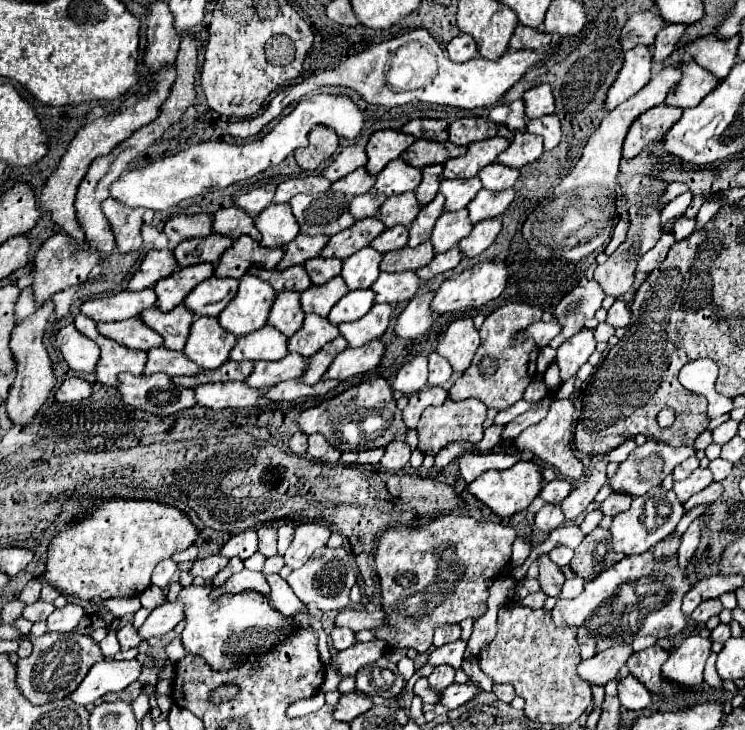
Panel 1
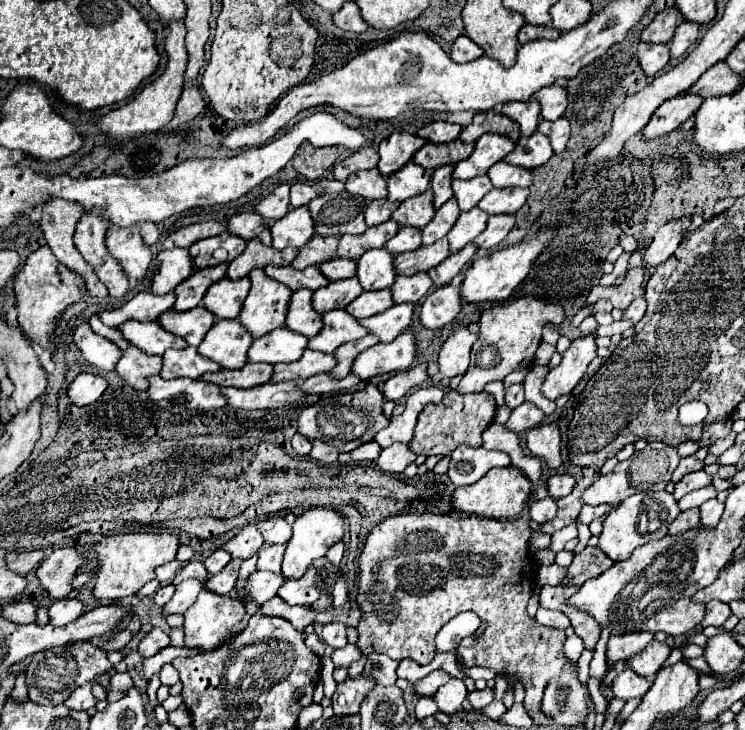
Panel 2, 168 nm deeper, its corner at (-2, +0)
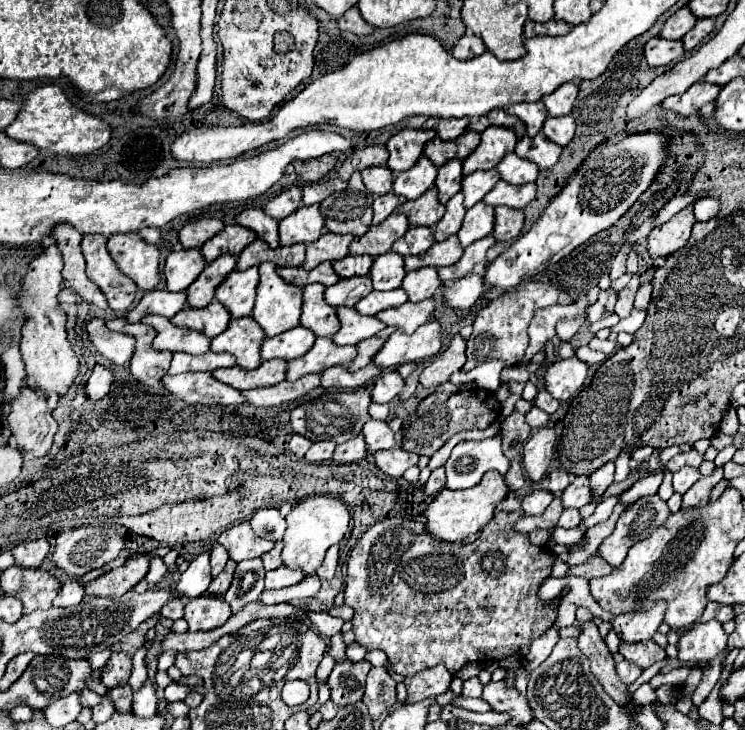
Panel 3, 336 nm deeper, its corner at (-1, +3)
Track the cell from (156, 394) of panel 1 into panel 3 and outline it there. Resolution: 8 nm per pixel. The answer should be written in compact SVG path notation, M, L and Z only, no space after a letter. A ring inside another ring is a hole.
M177 374L177 376L165 376L163 384L167 386L167 390L181 398L187 404L221 404L221 406L229 406L229 404L243 404L247 402L245 396L231 388L225 386L221 382L217 382L213 378L213 374Z

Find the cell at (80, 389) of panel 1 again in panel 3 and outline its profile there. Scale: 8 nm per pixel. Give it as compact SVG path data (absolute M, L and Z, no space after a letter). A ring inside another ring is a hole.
M97 364L95 370L93 370L93 374L91 374L89 380L87 380L85 392L87 392L87 396L89 396L91 400L101 400L101 398L109 392L111 384L113 384L113 372L111 372L109 368Z

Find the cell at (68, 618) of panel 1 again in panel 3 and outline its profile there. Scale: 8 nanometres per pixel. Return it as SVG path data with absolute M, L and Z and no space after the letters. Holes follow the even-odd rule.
M69 580L63 584L63 588L59 590L59 594L53 600L55 608L67 608L67 606L77 606L83 598L83 584L79 584L77 580Z

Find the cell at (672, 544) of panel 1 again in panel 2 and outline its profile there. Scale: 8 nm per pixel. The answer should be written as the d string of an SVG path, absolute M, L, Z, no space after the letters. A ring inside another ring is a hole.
M688 509L688 511L682 511L680 517L670 525L668 529L668 535L680 535L680 533L686 533L690 527L698 527L698 521L700 521L700 515L698 515L698 509Z

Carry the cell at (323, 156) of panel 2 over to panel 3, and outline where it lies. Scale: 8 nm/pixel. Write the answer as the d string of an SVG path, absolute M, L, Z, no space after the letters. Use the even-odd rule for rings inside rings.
M325 154L325 158L313 158L309 162L293 162L299 180L307 184L319 182L325 174L329 174L335 168L335 164L337 164L335 154Z

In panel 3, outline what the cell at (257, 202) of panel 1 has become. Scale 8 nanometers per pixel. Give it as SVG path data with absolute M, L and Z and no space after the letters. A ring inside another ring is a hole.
M289 188L285 192L281 192L277 198L273 198L271 202L267 202L265 206L265 212L277 220L283 220L287 218L289 214L293 214L295 210L299 210L303 204L301 204L301 188Z

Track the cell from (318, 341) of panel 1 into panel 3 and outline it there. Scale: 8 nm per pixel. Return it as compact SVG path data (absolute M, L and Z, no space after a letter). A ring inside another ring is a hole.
M339 306L337 316L341 322L339 332L333 334L333 340L337 340L337 344L359 344L361 340L371 338L385 328L377 316L363 316L349 306Z

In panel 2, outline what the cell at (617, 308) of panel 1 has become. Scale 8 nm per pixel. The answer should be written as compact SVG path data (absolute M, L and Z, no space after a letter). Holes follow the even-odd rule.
M636 297L624 311L624 317L622 319L628 319L630 323L638 323L646 313L646 301L644 297Z

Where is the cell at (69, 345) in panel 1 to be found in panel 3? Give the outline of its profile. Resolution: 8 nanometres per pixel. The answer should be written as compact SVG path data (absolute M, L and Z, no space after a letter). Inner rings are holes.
M95 318L87 324L87 332L89 338L95 346L97 352L101 352L107 360L111 360L113 364L119 366L127 366L133 352L135 352L135 338L127 336L127 334L119 334L119 332L111 332L105 326L105 320Z

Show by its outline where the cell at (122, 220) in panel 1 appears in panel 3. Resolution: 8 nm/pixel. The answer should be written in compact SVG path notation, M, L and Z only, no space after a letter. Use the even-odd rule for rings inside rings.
M117 234L117 238L107 240L109 254L113 256L117 268L127 274L139 290L153 290L159 280L159 248L147 244L139 234Z

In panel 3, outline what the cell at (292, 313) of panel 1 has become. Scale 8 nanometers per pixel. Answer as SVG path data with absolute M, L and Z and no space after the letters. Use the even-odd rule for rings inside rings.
M309 284L303 288L303 314L301 326L315 332L315 336L333 336L339 330L337 310L323 298L323 284Z

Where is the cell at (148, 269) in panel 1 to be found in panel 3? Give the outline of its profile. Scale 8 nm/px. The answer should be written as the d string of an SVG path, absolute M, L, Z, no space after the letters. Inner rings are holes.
M181 250L181 252L171 252L165 262L165 280L167 280L167 290L169 292L179 292L187 290L197 276L205 268L205 258L201 250Z

